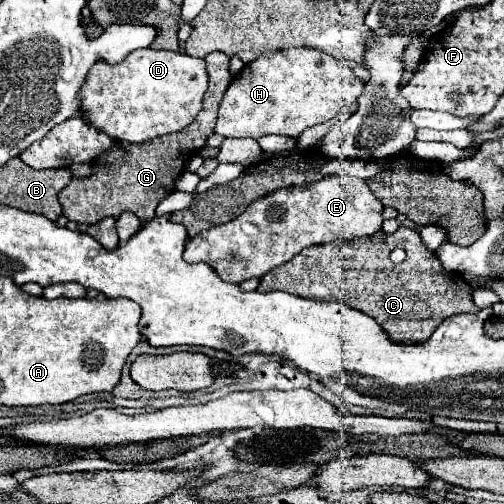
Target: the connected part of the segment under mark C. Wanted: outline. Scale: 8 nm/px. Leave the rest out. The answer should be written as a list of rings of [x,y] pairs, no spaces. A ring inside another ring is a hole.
[[[400,226],[394,234],[372,234],[370,238],[334,240],[304,248],[290,262],[270,270],[260,278],[258,292],[284,290],[320,302],[346,302],[368,314],[394,342],[422,342],[446,318],[460,312],[478,312],[472,302],[472,288],[460,274],[446,272],[436,254],[426,250],[418,230]],[[402,248],[406,258],[400,264],[390,260],[390,252]]]

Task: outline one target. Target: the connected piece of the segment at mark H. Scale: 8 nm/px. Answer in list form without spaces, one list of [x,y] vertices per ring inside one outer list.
[[[290,48],[290,50],[276,50],[262,58],[256,58],[254,62],[246,64],[240,74],[232,78],[232,84],[228,86],[220,110],[218,110],[218,122],[214,132],[222,134],[224,138],[262,138],[266,134],[282,134],[298,138],[306,128],[312,128],[316,124],[324,124],[338,116],[344,106],[350,108],[358,96],[364,90],[364,82],[354,74],[352,66],[348,66],[346,60],[338,60],[330,54],[324,54],[314,48]]]

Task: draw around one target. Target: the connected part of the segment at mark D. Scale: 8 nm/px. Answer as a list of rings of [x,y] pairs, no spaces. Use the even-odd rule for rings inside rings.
[[[138,48],[122,62],[110,66],[96,62],[78,90],[80,116],[94,128],[114,140],[148,142],[156,136],[186,128],[202,108],[202,96],[208,88],[206,62],[188,54]]]

